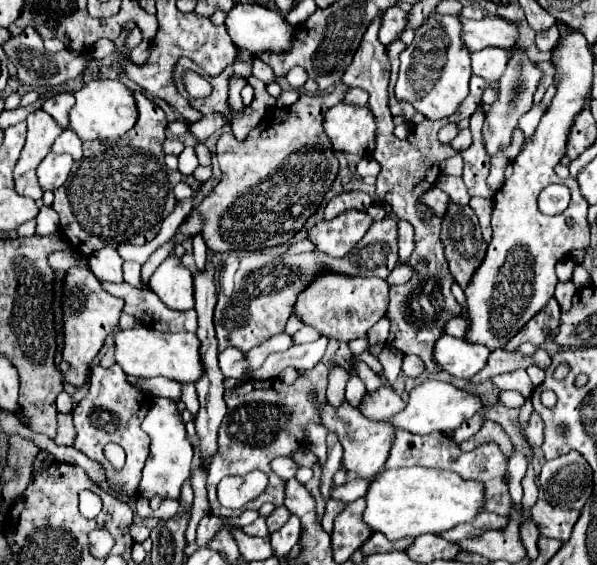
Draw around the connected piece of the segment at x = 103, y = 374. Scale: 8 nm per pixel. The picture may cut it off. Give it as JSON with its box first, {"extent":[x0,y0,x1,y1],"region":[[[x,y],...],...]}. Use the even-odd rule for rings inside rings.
{"extent":[72,364,150,496],"region":[[[114,364],[110,368],[102,368],[102,366],[94,366],[92,368],[92,376],[90,376],[90,390],[88,394],[76,404],[72,418],[74,418],[74,426],[78,432],[78,438],[74,442],[74,446],[84,452],[88,458],[98,460],[106,474],[112,470],[112,484],[114,486],[122,486],[122,494],[126,496],[134,496],[136,486],[140,482],[140,474],[144,468],[144,462],[148,458],[148,446],[150,446],[150,436],[140,428],[146,412],[150,408],[148,396],[144,392],[140,392],[138,388],[130,386],[126,382],[126,374],[124,370]],[[108,442],[116,442],[126,450],[126,464],[124,468],[116,474],[114,468],[110,466],[110,462],[104,456],[104,444]]]}

